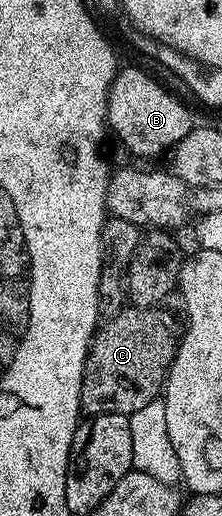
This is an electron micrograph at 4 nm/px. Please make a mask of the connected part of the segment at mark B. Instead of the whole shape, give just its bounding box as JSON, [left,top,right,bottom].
[107,65,193,157]

